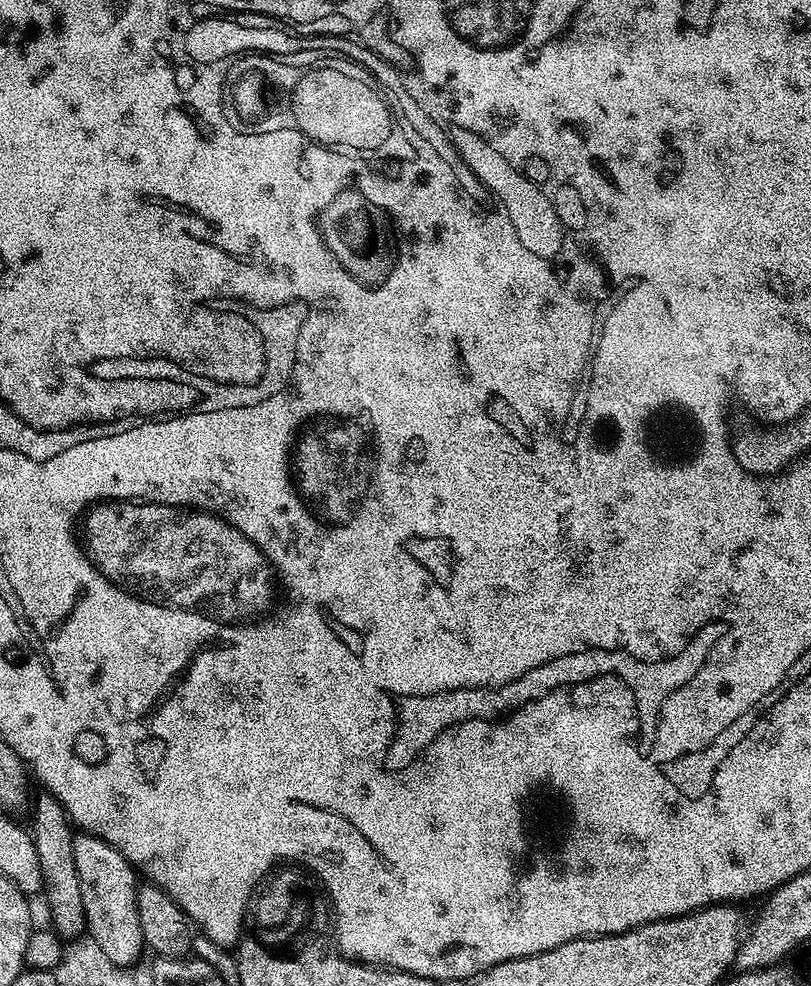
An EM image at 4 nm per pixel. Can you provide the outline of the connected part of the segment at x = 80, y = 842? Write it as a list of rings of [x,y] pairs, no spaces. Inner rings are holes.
[[[76,834],[72,837],[74,866],[78,866],[78,886],[82,886],[84,923],[91,943],[101,947],[103,953],[117,968],[130,968],[146,952],[140,911],[136,901],[137,869],[110,842],[100,836]]]

